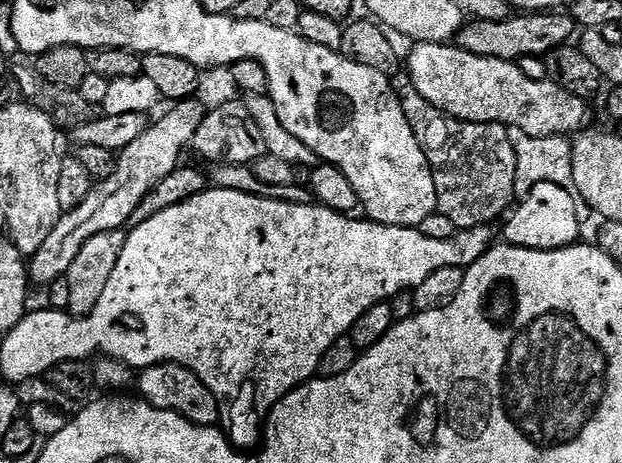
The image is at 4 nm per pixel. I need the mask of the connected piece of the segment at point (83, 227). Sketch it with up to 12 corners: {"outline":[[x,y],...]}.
{"outline":[[177,101],[119,150],[114,175],[61,212],[28,261],[65,276],[94,235],[123,229],[182,165],[206,112]]}

